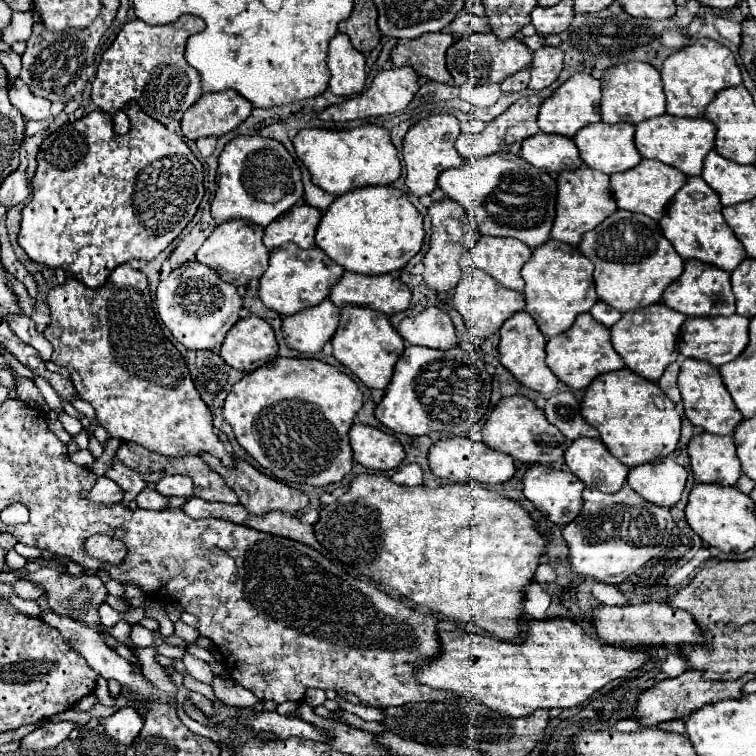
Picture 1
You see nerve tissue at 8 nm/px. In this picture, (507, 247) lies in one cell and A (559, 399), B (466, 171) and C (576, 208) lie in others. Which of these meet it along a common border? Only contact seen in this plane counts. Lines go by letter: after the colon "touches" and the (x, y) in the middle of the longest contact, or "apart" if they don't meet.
A: apart
B: touches (509, 237)
C: apart

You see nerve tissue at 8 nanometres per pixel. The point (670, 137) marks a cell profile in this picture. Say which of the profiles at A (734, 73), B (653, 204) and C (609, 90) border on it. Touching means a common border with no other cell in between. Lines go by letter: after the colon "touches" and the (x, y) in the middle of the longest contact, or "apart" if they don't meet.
A: touches (683, 117)
B: touches (667, 164)
C: touches (650, 118)

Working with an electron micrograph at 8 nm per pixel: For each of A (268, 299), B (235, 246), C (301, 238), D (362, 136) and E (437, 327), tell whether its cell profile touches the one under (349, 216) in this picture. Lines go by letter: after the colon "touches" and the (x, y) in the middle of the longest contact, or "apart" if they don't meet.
A: touches (330, 258)
B: apart
C: touches (316, 228)
D: touches (364, 186)
E: apart

